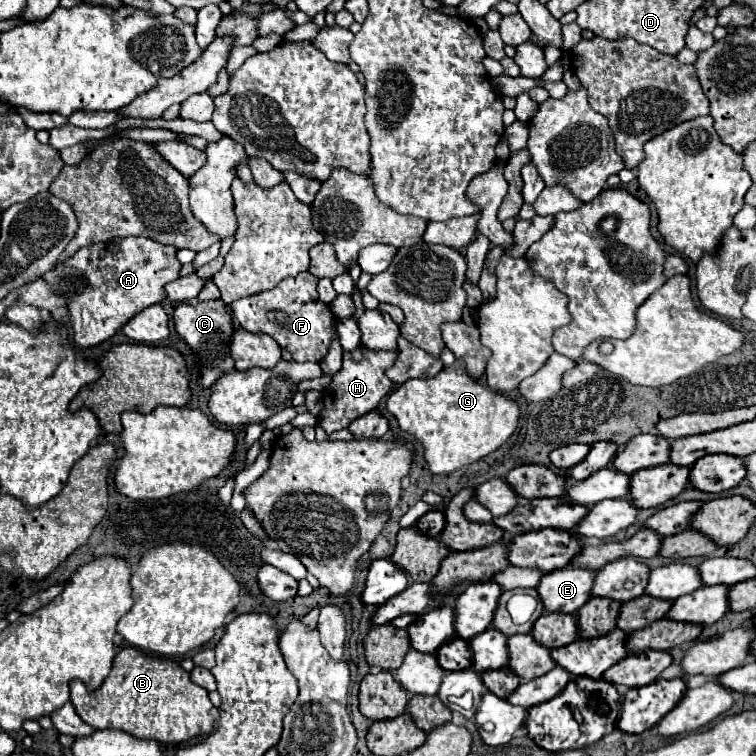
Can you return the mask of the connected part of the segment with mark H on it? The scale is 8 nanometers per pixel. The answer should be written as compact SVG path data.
M358 346L350 352L344 352L342 356L342 368L338 370L338 374L332 376L332 382L328 388L324 388L322 392L322 412L318 416L318 424L330 434L342 428L348 428L350 422L354 422L356 418L372 412L380 400L392 392L394 382L390 382L384 376L384 370L390 368L396 362L396 352L390 350L366 350L364 346Z

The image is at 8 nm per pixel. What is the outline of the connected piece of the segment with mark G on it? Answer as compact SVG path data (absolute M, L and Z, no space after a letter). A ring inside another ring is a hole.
M456 360L452 366L442 368L432 378L420 378L420 380L416 378L416 380L404 382L388 396L386 406L388 406L388 412L396 416L398 426L422 442L428 468L434 474L454 472L498 450L514 434L520 420L520 406L514 400L506 398L504 394L490 390L482 380L472 378L462 360Z

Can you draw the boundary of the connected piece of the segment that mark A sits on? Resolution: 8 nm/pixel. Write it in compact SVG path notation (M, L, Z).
M114 238L110 242L98 242L88 248L80 248L68 262L56 264L54 270L46 272L44 280L52 284L52 288L58 294L66 294L70 298L68 310L72 318L72 328L74 328L74 342L80 348L86 346L96 346L108 338L112 338L134 314L142 312L144 308L152 304L160 304L166 298L164 286L176 278L180 278L180 260L176 258L178 248L160 244L150 238Z

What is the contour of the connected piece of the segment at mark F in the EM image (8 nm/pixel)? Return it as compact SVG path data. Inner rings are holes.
M302 272L296 278L286 278L272 290L240 298L232 304L234 316L242 328L250 332L270 334L282 348L288 348L296 362L320 362L332 340L332 312L318 300L318 278L310 272Z

